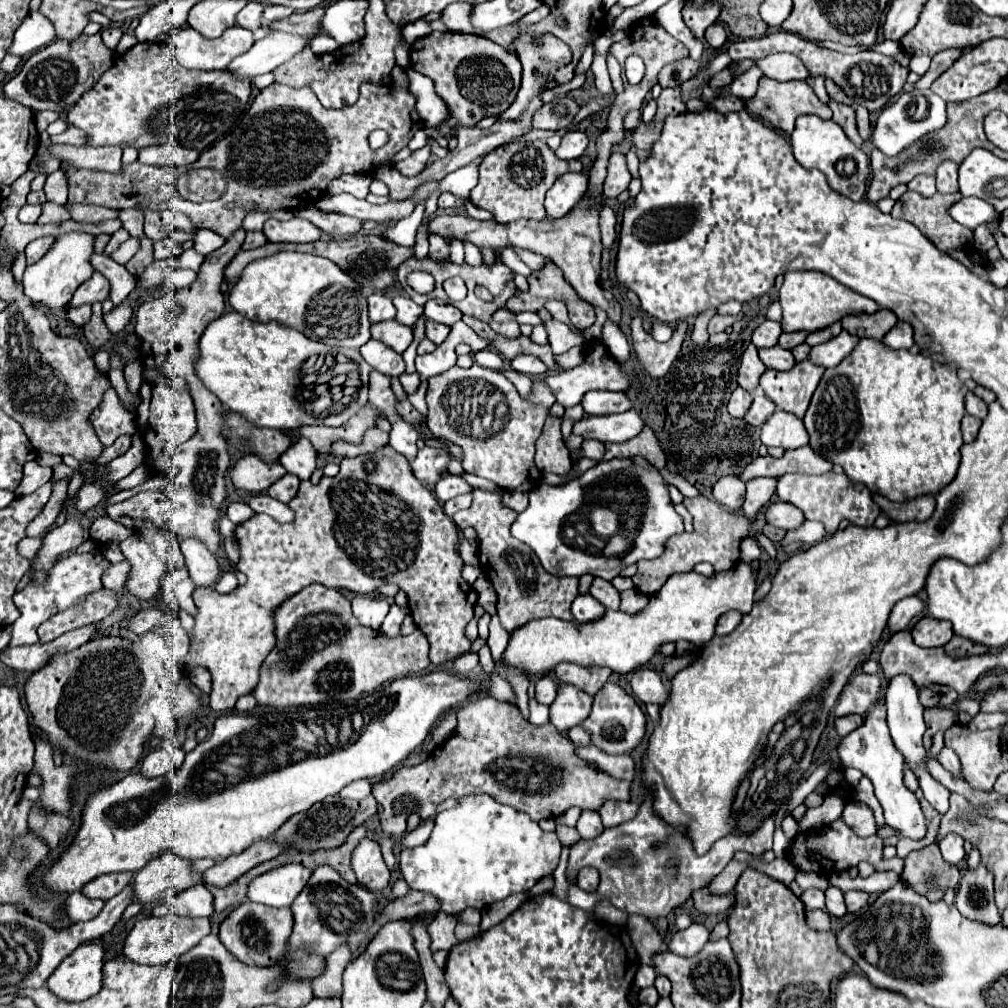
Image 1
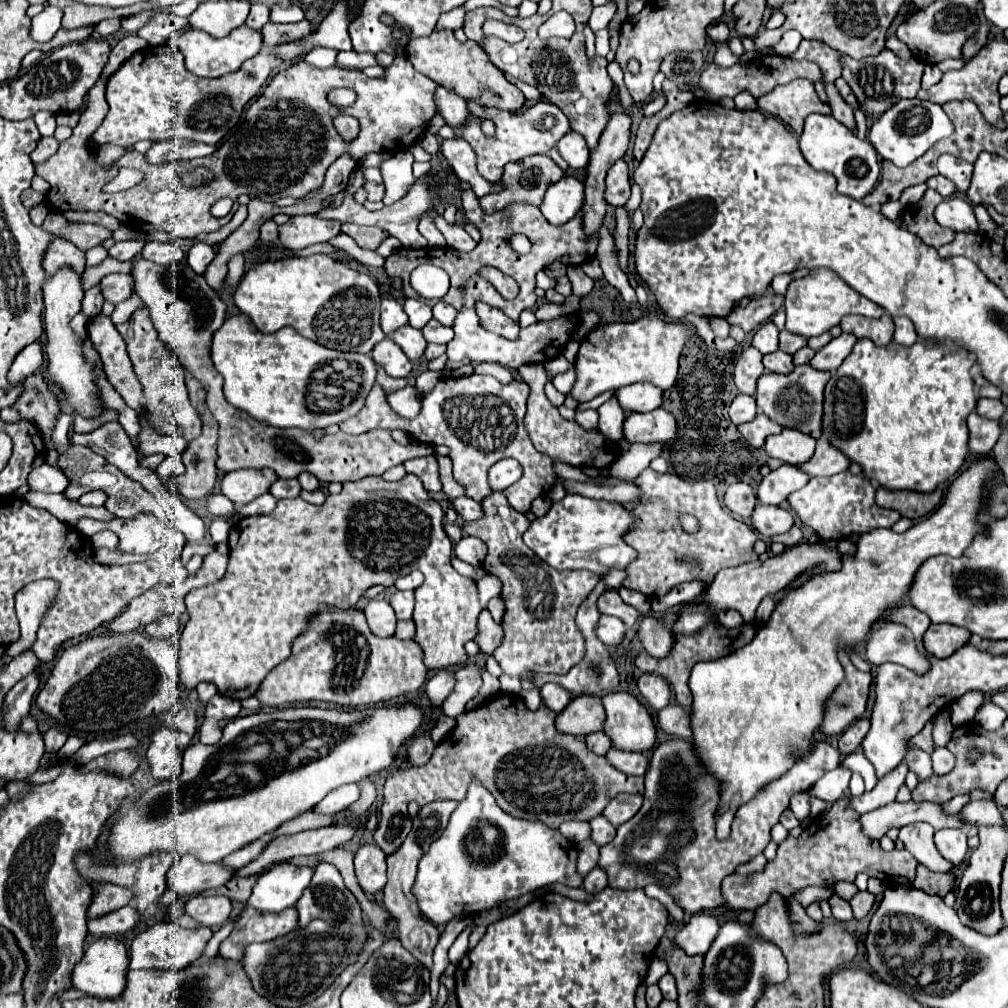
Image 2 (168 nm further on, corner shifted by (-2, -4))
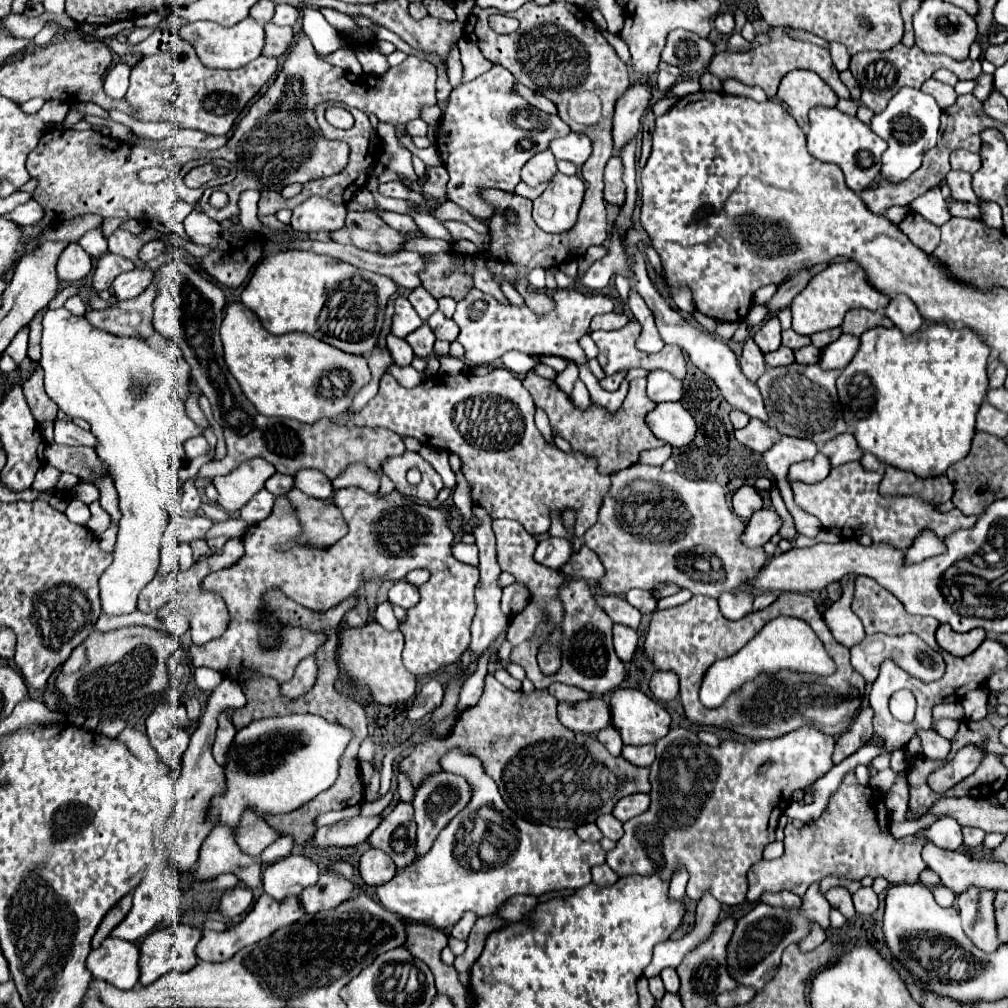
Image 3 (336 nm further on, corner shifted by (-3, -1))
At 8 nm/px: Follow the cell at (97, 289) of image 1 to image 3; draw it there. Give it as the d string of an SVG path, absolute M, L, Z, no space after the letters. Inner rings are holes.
M132 269L132 271L126 271L126 273L118 275L112 281L110 293L116 301L128 301L128 299L138 297L150 283L152 283L152 273L150 271Z

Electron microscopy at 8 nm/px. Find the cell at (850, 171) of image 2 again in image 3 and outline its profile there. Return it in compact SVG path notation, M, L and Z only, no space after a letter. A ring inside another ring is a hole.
M814 107L810 111L810 131L808 131L808 153L824 163L836 163L844 177L846 185L860 193L862 189L870 187L870 183L880 175L880 159L882 153L886 151L886 143L878 137L872 135L870 127L858 121L856 117L844 115L838 109L828 109L828 107Z

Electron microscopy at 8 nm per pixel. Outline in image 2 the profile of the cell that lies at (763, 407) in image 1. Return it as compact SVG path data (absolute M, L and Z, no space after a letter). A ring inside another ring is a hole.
M757 414L757 418L753 422L741 424L739 432L741 436L753 446L753 448L761 448L767 440L767 436L771 434L779 434L779 430L783 430L777 422L771 422L771 418L767 418L765 414Z

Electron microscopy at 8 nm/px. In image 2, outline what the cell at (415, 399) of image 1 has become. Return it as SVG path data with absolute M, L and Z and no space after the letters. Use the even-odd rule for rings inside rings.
M423 372L421 376L417 376L415 386L417 386L419 394L421 394L421 396L425 396L427 392L431 392L431 390L433 390L433 386L437 384L437 380L439 380L439 378L441 378L441 372Z

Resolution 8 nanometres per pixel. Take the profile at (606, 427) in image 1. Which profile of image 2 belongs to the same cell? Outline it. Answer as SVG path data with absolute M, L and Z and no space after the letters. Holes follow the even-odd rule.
M659 408L643 414L631 414L623 424L627 442L667 442L677 436L677 420L671 412Z

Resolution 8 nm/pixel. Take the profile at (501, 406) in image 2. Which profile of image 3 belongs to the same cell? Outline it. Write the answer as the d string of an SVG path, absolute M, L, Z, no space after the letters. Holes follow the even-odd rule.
M494 369L492 373L478 377L472 373L464 375L430 375L418 387L406 389L396 383L388 373L380 377L380 389L368 405L354 415L352 423L358 427L386 427L398 435L408 435L418 439L422 445L438 447L450 451L462 459L462 475L470 485L470 497L476 505L482 505L494 519L516 519L528 533L546 533L550 527L550 511L564 511L572 507L578 511L574 533L584 535L598 519L598 509L604 495L610 489L610 475L600 475L596 463L586 459L582 453L564 453L556 445L544 441L542 433L534 425L534 401L530 393L522 387L522 381L508 369Z

